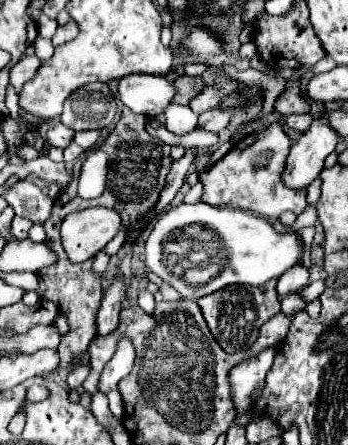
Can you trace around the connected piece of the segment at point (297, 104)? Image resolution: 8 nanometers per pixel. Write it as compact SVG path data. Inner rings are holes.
M292 75L288 79L287 87L274 103L274 111L282 115L294 115L294 113L308 113L310 101L304 99L300 89L300 75Z

